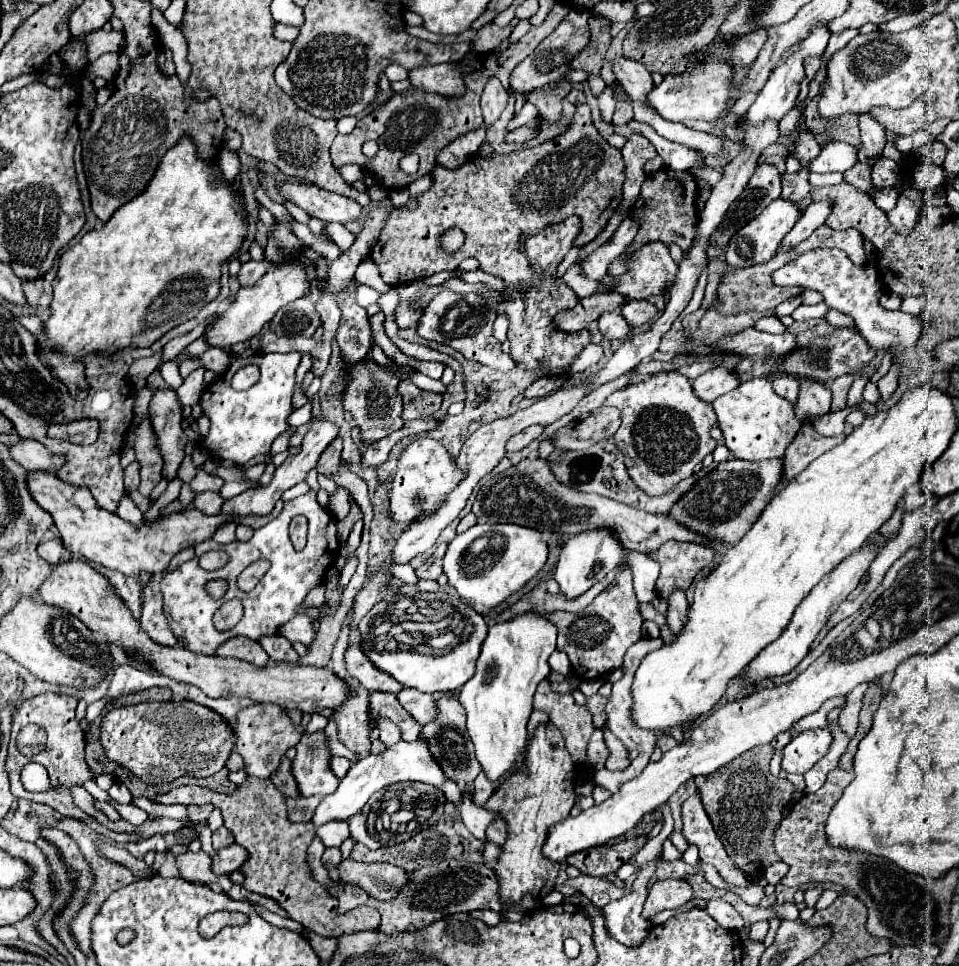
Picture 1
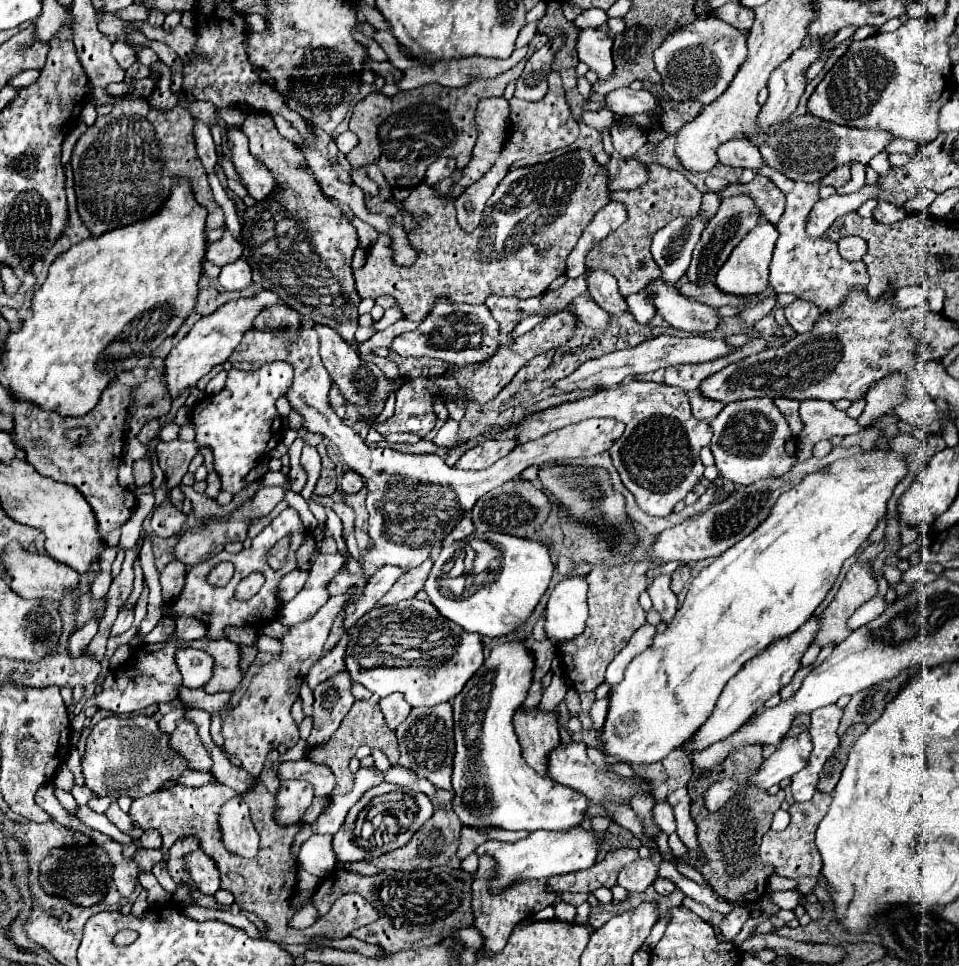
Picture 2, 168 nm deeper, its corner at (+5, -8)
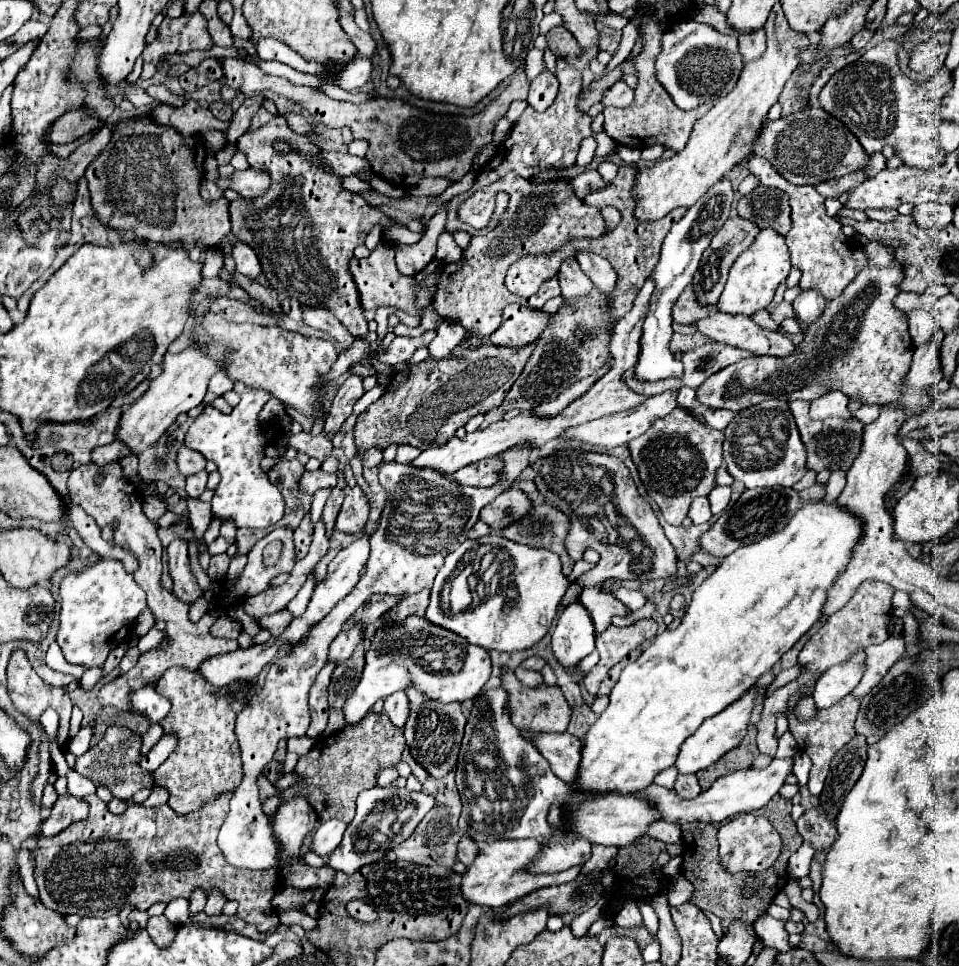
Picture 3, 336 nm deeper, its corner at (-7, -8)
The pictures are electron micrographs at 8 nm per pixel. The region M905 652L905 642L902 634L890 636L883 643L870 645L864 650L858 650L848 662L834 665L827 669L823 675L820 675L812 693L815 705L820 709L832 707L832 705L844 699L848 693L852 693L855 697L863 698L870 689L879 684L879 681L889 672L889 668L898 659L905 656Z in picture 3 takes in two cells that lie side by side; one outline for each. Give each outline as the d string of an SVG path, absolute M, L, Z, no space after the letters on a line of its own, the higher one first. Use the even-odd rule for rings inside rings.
M902 634L888 637L883 643L870 645L864 649L866 654L866 667L862 680L855 686L852 695L863 698L870 689L876 687L884 675L889 672L889 668L898 659L905 656L905 642Z
M858 650L848 662L827 669L820 675L812 693L815 705L820 709L826 709L839 703L845 695L852 693L862 680L866 672L865 667L865 651Z

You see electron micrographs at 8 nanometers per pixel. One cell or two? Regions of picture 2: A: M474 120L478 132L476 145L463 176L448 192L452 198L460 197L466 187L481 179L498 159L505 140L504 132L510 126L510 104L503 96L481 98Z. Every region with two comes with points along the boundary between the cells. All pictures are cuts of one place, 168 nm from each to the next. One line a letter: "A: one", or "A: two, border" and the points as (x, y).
A: one

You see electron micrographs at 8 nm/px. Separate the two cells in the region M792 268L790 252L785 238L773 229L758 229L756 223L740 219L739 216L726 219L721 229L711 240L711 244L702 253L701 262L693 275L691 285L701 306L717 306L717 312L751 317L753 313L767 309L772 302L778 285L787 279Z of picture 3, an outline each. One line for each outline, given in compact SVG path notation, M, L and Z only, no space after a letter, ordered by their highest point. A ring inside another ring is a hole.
M739 216L726 219L725 224L722 224L709 247L703 251L700 266L695 271L692 283L690 283L693 285L693 291L695 291L697 299L700 300L701 306L716 306L735 259L751 246L759 231L756 223L740 219Z
M762 229L747 250L740 253L729 270L727 282L718 300L717 312L751 317L767 309L778 285L787 279L792 268L785 238L773 229Z

